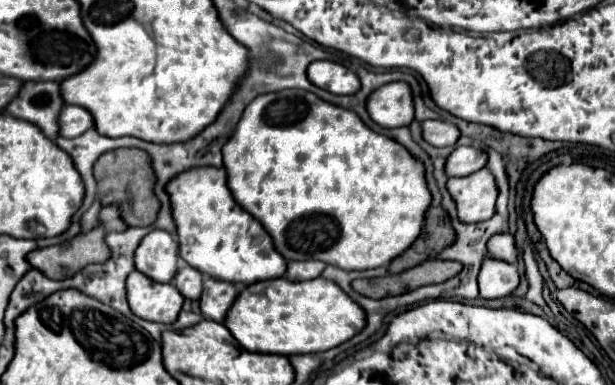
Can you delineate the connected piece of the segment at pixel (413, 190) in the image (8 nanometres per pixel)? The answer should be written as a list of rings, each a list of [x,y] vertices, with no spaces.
[[[281,90],[281,92],[271,92],[271,94],[263,94],[263,96],[255,98],[245,108],[235,134],[223,146],[223,166],[225,166],[225,170],[229,168],[227,184],[229,184],[229,190],[233,192],[235,202],[239,206],[243,206],[251,216],[255,216],[263,224],[263,228],[271,234],[277,252],[287,260],[313,258],[313,260],[321,260],[325,264],[333,264],[343,270],[371,270],[371,268],[385,266],[393,258],[403,254],[421,236],[421,232],[425,228],[425,212],[431,206],[431,192],[427,188],[425,166],[421,160],[417,160],[399,142],[369,130],[355,112],[335,106],[331,102],[325,102],[325,100],[317,98],[315,94],[303,92],[303,90]]]

